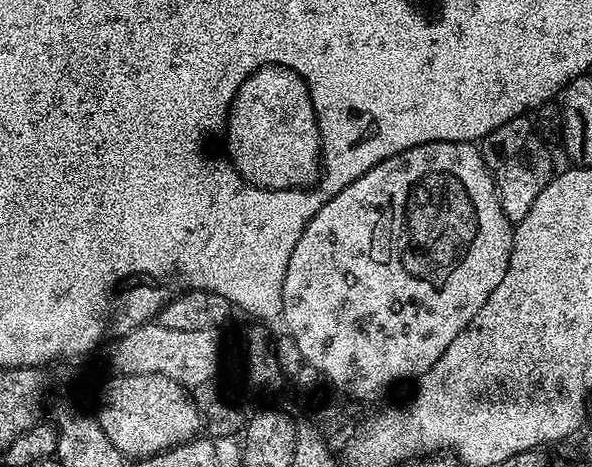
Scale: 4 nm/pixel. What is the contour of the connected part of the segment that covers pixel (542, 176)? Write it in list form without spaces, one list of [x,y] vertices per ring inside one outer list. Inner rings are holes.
[[[518,117],[499,125],[490,135],[480,140],[481,156],[497,186],[501,208],[510,223],[516,225],[535,205],[535,197],[553,180],[555,168],[549,156],[550,148],[538,133],[534,120]]]

